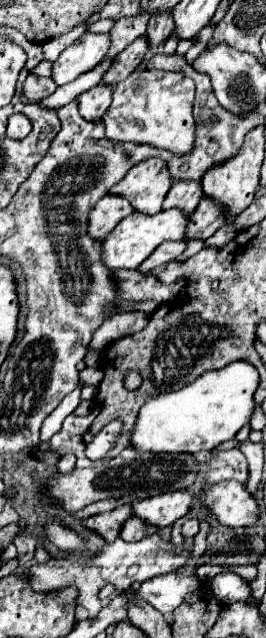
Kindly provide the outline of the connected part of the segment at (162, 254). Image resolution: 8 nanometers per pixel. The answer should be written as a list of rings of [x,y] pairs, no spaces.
[[[186,239],[180,241],[166,241],[164,244],[160,244],[160,246],[152,252],[152,256],[148,256],[148,262],[140,264],[138,272],[142,272],[142,274],[150,274],[150,272],[152,272],[154,268],[158,268],[160,264],[166,264],[166,262],[174,260],[176,256],[180,256],[180,254],[184,252],[186,244]]]

